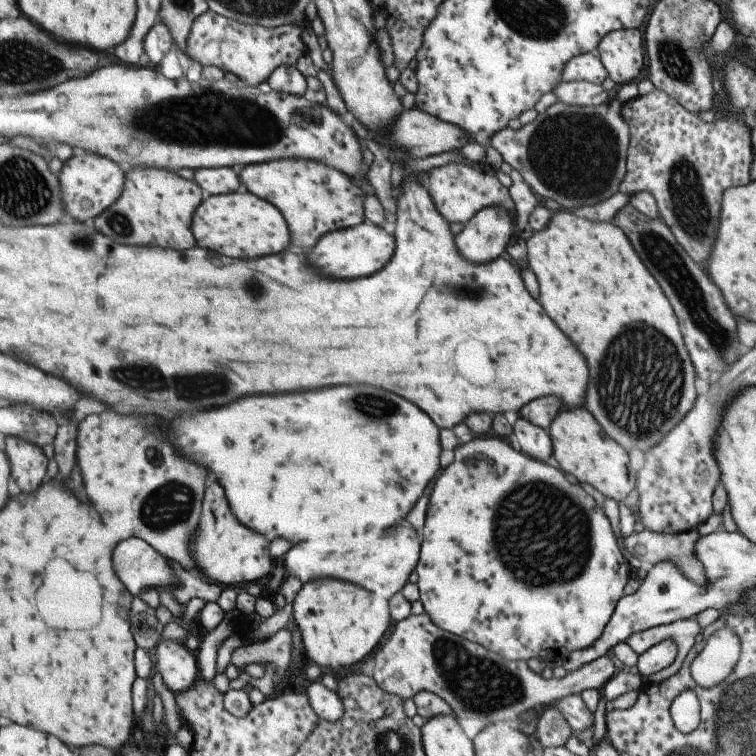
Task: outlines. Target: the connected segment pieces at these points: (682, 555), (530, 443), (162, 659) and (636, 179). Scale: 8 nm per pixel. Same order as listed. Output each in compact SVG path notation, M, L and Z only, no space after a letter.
M697 528L678 533L654 533L643 529L622 540L624 549L643 564L656 565L669 561L691 582L704 586L706 572L694 553L694 543L700 537Z
M517 417L512 432L515 434L515 440L521 448L521 452L531 458L546 461L552 454L552 444L548 431L535 426L523 417Z
M159 639L151 652L153 671L158 672L174 694L187 690L198 676L198 666L189 649L181 642Z
M654 89L646 95L633 97L622 104L620 113L628 124L629 144L626 156L626 173L620 183L620 192L631 196L639 191L650 192L656 200L659 219L674 234L683 250L701 268L711 254L715 240L715 228L719 222L721 198L723 191L731 187L746 185L749 179L752 147L749 143L749 132L745 124L735 124L727 120L704 122L696 114L685 110L678 102L667 96L667 93Z

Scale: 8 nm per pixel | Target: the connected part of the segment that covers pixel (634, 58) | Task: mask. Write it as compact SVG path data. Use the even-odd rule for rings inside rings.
M619 29L608 32L597 44L595 54L617 86L631 83L645 66L642 36L637 29Z

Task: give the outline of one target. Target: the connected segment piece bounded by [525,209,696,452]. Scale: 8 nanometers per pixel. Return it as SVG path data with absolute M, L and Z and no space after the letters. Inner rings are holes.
M560 209L556 214L551 213L550 219L545 227L539 231L533 232L529 239L525 240L526 254L529 262L530 270L534 274L539 274L539 304L543 306L543 310L547 312L547 316L557 324L559 330L563 330L563 334L567 334L567 338L577 346L577 350L583 354L587 366L589 366L589 378L587 378L587 388L585 388L585 398L582 398L582 406L597 421L597 424L605 430L605 434L609 438L613 438L619 446L629 450L629 448L637 448L637 450L649 450L655 446L662 438L671 430L671 426L675 426L685 414L691 410L693 400L695 400L695 388L693 388L693 380L695 380L695 370L689 362L689 356L685 352L685 346L681 342L679 336L679 328L677 328L677 320L675 314L671 310L670 302L667 302L665 294L661 292L659 284L651 278L651 274L647 272L647 268L641 264L641 260L635 256L631 244L627 242L627 238L621 229L618 229L613 223L602 221L589 221L582 217L577 217L570 211Z

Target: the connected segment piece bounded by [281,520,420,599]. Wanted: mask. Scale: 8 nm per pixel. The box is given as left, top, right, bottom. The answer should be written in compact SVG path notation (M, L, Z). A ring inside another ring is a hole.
M403 520L387 530L364 532L343 540L317 540L313 544L295 544L281 556L284 577L294 574L303 584L317 578L344 580L371 591L374 595L388 599L399 593L417 564L420 542L415 530Z

